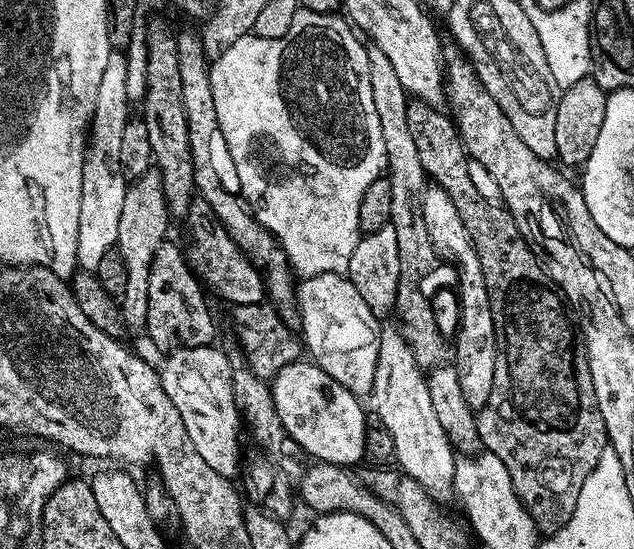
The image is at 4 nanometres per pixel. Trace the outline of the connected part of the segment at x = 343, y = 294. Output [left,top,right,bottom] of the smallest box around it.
[296,273,381,397]

